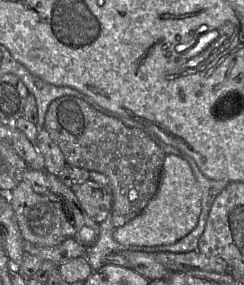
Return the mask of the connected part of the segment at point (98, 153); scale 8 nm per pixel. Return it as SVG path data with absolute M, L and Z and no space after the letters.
M75 96L52 101L43 128L60 148L67 165L97 171L109 179L115 228L138 216L156 194L166 154L144 130L127 127Z

